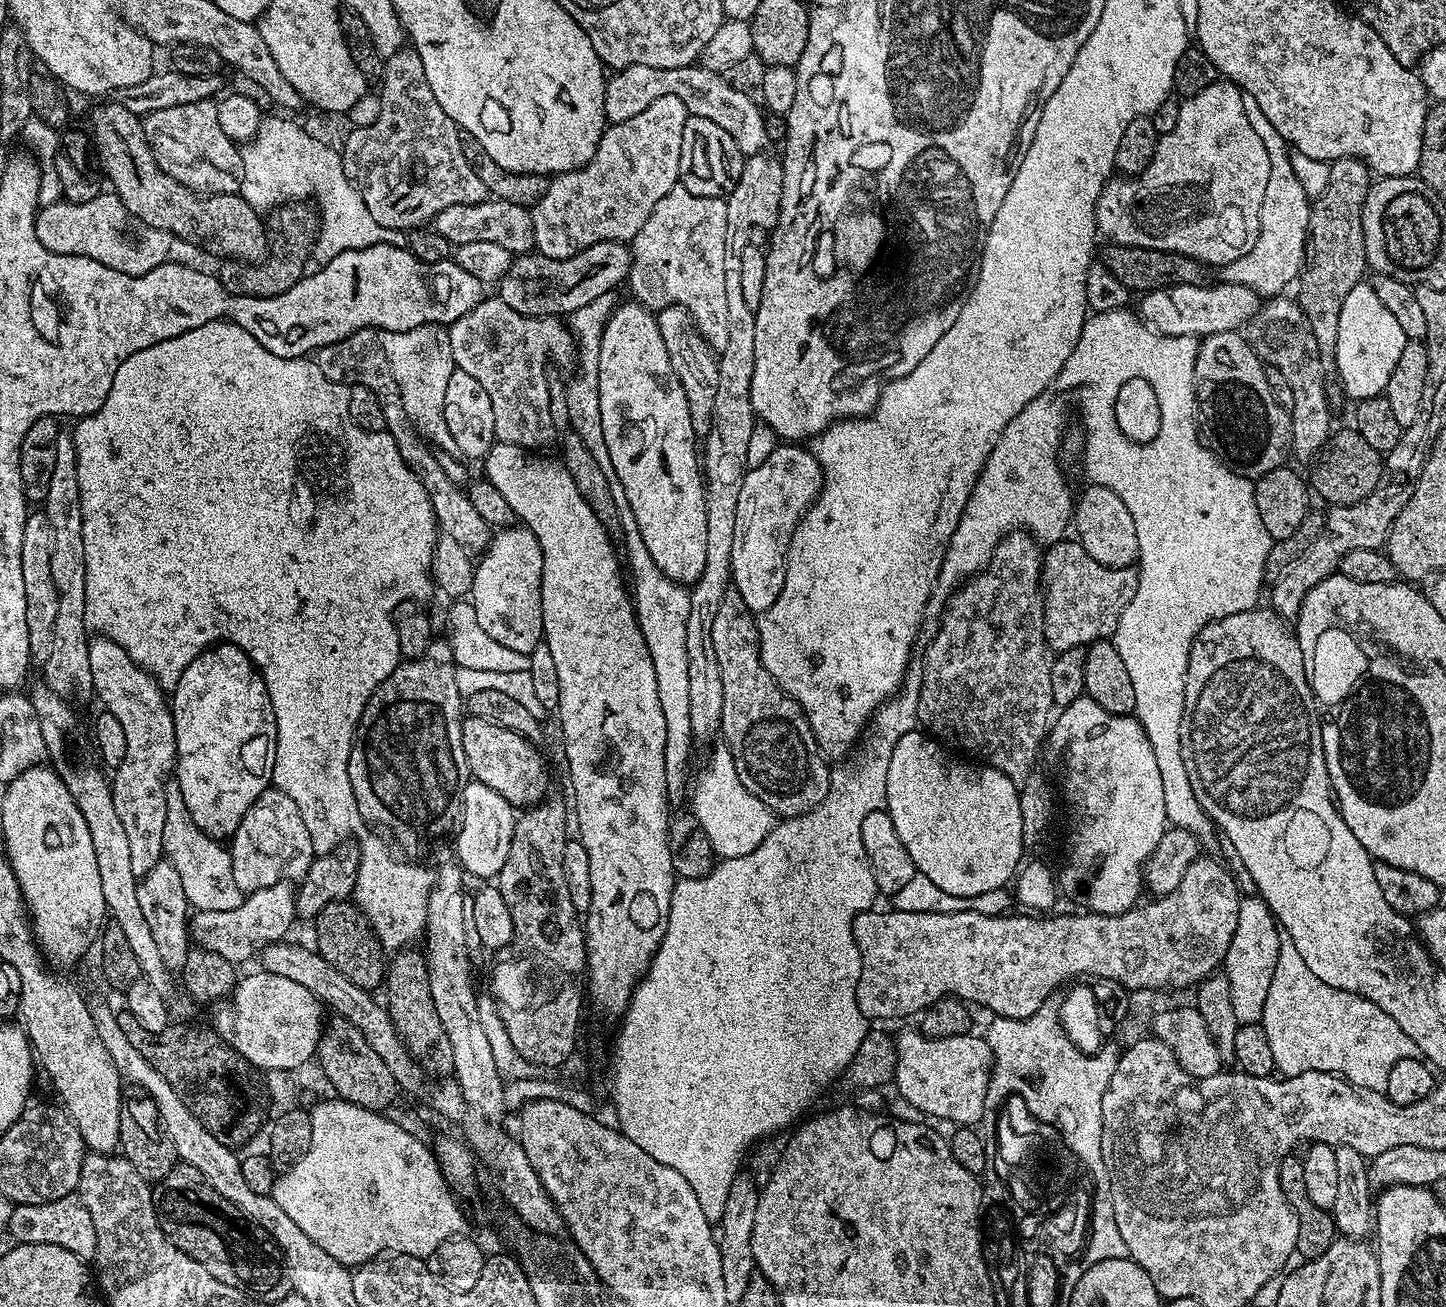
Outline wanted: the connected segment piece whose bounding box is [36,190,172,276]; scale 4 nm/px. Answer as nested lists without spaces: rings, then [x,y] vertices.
[[[100,190],[88,202],[45,204],[36,213],[38,242],[42,242],[46,250],[54,250],[63,256],[94,258],[94,262],[102,262],[102,266],[110,266],[131,276],[141,276],[159,264],[169,263],[172,237],[168,233],[152,230],[147,233],[145,240],[127,240],[123,228],[128,223],[128,212],[111,190]]]

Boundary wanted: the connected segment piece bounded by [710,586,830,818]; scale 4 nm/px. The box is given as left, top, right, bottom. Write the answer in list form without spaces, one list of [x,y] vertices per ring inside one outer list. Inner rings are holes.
[[[730,586],[722,594],[722,603],[718,606],[718,614],[714,614],[714,630],[710,633],[710,638],[714,638],[714,650],[718,654],[718,667],[722,670],[722,722],[720,723],[719,735],[721,737],[724,736],[723,743],[728,747],[730,754],[734,758],[734,770],[738,770],[738,778],[742,782],[742,786],[746,786],[746,790],[750,790],[750,794],[754,794],[754,798],[761,800],[777,817],[805,816],[805,814],[817,808],[828,797],[828,786],[830,783],[829,761],[820,750],[820,744],[816,741],[816,735],[810,726],[808,715],[805,714],[803,706],[794,698],[786,695],[776,685],[776,679],[772,677],[770,670],[766,670],[766,666],[760,657],[760,629],[757,617],[746,606],[746,602],[742,602],[742,594],[738,594],[736,588]]]

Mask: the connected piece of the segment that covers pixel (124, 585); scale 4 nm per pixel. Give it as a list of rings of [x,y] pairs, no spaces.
[[[211,320],[206,322],[206,326],[194,326],[194,330],[186,330],[186,334],[178,334],[174,338],[166,338],[166,342],[158,342],[146,350],[138,350],[138,354],[130,354],[130,358],[126,358],[126,362],[122,362],[122,366],[118,366],[118,374],[114,374],[114,386],[110,390],[106,402],[102,402],[102,406],[94,414],[79,417],[75,421],[76,432],[73,431],[71,433],[72,441],[76,447],[76,465],[78,466],[78,482],[76,486],[80,494],[80,509],[84,511],[84,521],[82,522],[84,546],[82,551],[84,554],[84,573],[86,574],[86,614],[88,615],[89,629],[93,633],[105,636],[121,644],[130,654],[130,658],[134,658],[134,662],[138,666],[145,668],[160,683],[161,688],[165,690],[176,688],[178,686],[178,678],[182,678],[182,670],[186,670],[186,666],[190,666],[190,662],[194,662],[194,658],[198,658],[198,654],[202,654],[205,648],[213,644],[227,642],[238,646],[248,655],[252,665],[260,669],[260,674],[266,682],[266,690],[270,694],[270,702],[274,706],[274,718],[276,719],[276,765],[272,773],[270,773],[271,783],[276,786],[282,786],[284,792],[290,794],[290,798],[294,798],[294,803],[297,804],[298,810],[302,814],[302,822],[306,822],[306,830],[310,830],[313,853],[332,852],[339,844],[351,841],[354,838],[360,850],[360,865],[358,866],[354,903],[364,911],[364,916],[371,922],[374,934],[380,940],[380,945],[386,950],[399,950],[409,947],[413,942],[416,942],[419,936],[421,939],[425,935],[428,926],[428,899],[430,898],[434,872],[431,867],[429,869],[423,868],[420,864],[407,864],[406,861],[399,860],[388,849],[387,842],[382,837],[375,836],[375,834],[380,834],[366,827],[364,819],[360,817],[358,802],[354,798],[354,790],[350,786],[348,763],[350,762],[352,742],[356,738],[356,727],[362,718],[362,710],[366,706],[366,702],[374,694],[376,687],[382,682],[386,682],[386,678],[390,678],[390,674],[402,660],[400,647],[398,646],[398,634],[392,621],[393,610],[403,600],[424,602],[424,599],[431,592],[434,592],[431,570],[433,552],[438,539],[438,525],[430,498],[420,479],[412,473],[408,463],[400,457],[395,438],[387,434],[377,434],[375,431],[365,430],[355,419],[346,418],[347,416],[348,397],[345,385],[333,380],[332,377],[326,374],[322,374],[322,370],[316,364],[315,359],[283,360],[278,358],[278,354],[270,354],[270,350],[266,350],[262,346],[262,342],[258,342],[258,338],[254,338],[254,334],[242,330],[242,326],[233,324],[231,320]]]

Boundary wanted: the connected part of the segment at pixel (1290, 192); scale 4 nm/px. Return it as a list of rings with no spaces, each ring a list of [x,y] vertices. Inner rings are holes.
[[[1245,94],[1242,106],[1246,106],[1246,118],[1250,118],[1250,126],[1262,138],[1262,146],[1266,146],[1266,154],[1270,154],[1270,179],[1266,181],[1266,198],[1262,198],[1262,214],[1258,242],[1250,250],[1250,254],[1242,254],[1234,262],[1223,265],[1219,269],[1219,279],[1225,284],[1242,284],[1250,286],[1262,298],[1275,298],[1285,291],[1288,283],[1299,277],[1304,267],[1304,247],[1308,241],[1308,219],[1312,213],[1310,197],[1302,190],[1302,182],[1298,182],[1294,174],[1294,166],[1290,166],[1290,145],[1287,140],[1274,130],[1270,118],[1262,114],[1258,102],[1253,96]]]

